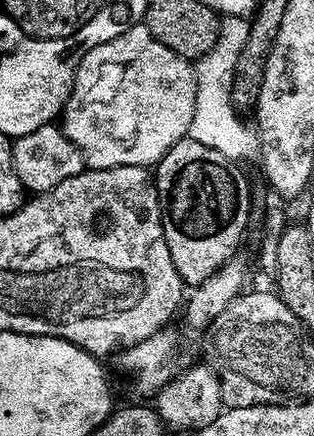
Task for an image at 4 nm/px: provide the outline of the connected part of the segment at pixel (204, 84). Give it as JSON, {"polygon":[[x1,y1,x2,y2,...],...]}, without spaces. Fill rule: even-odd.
{"polygon":[[224,17,219,24,217,44,201,56,193,66,195,71,195,107,193,120,187,129,187,137,221,152,231,162,244,164,254,163,259,156,259,131,254,125,243,123,244,115,236,111,231,102,231,89,237,62,241,60,241,50,245,40,249,40,250,21,245,18]]}

